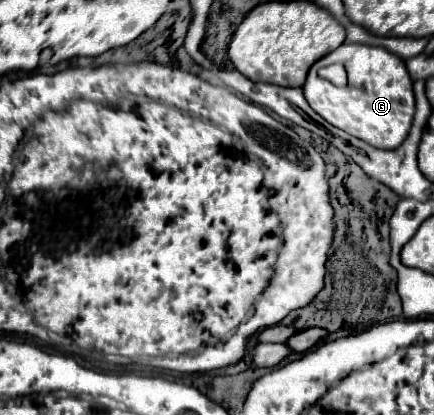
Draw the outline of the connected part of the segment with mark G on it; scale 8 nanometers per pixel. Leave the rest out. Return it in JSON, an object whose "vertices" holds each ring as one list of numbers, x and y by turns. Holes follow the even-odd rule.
{"vertices":[[341,44,337,50,317,60,317,66,311,66,303,92,309,106,319,116,323,116,333,126,349,132,355,138,361,138,363,142,375,148,385,148,385,150,397,148,411,130,411,122,415,114,411,76,405,70,405,62,399,56,379,46],[335,62,345,64,349,78,349,84,345,88,337,88,331,82,325,82,317,76,319,68]]}

